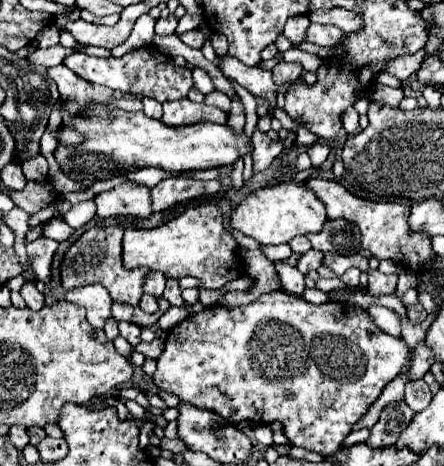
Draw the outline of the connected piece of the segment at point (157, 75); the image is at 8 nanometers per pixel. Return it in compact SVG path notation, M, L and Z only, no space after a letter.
M155 46L127 52L121 58L111 58L111 56L109 58L97 58L97 56L89 56L83 52L75 52L75 54L67 56L63 64L93 84L101 84L101 86L107 86L111 90L143 94L143 96L155 98L157 102L185 98L187 92L193 88L191 72L183 66L177 66L173 62L173 58L161 54Z

